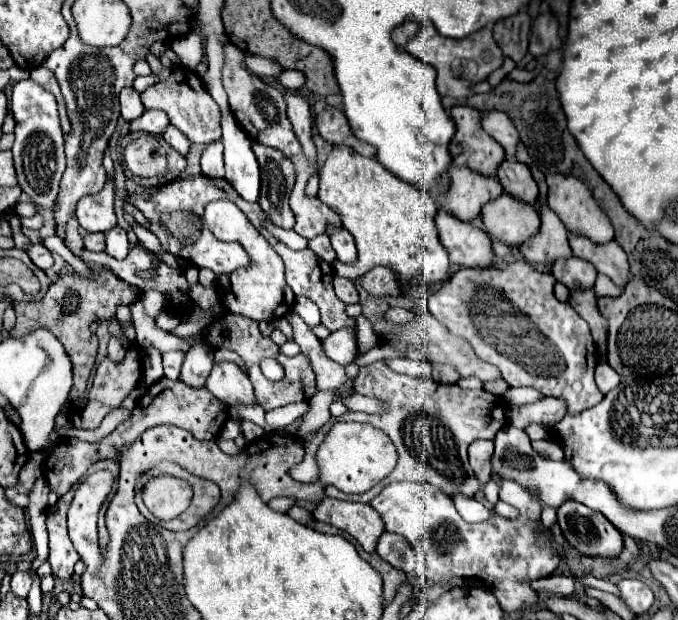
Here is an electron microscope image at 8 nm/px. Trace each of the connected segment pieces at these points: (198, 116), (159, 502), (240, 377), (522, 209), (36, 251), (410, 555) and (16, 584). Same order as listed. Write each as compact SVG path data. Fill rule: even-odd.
M174 77L148 87L142 93L142 103L146 109L162 109L170 117L170 123L178 127L192 143L212 143L220 139L220 111L216 101L206 89L194 91L186 81L176 81Z
M158 475L144 485L142 499L152 515L168 521L188 509L192 487L188 481L176 479L174 475Z
M216 363L206 381L206 389L220 401L234 403L254 403L252 383L248 375L236 363Z
M502 193L500 199L486 203L480 217L492 239L510 245L524 243L540 229L538 211L528 203L520 203L520 199L514 199L508 193Z
M34 243L34 245L30 245L30 249L28 249L28 255L30 255L30 259L34 261L34 265L36 267L40 267L40 269L50 269L52 267L52 255L50 255L50 251L42 245L42 243Z
M384 531L378 539L376 553L384 561L388 561L392 567L396 567L404 573L412 573L416 567L416 553L412 551L410 543L402 535L392 535L392 533Z
M16 571L12 575L12 587L10 589L14 595L26 597L30 591L30 585L32 585L32 573L30 571Z

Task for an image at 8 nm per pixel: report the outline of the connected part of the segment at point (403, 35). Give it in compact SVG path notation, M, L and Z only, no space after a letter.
M406 21L406 23L402 23L400 27L396 27L394 31L392 31L392 41L398 45L398 47L404 47L414 35L416 35L416 31L418 31L418 23L416 21Z

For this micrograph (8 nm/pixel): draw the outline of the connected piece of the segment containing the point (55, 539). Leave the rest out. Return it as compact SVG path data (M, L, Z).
M78 485L72 488L62 497L58 499L58 503L54 507L50 507L48 517L46 517L46 529L48 529L48 537L50 537L50 567L54 577L70 581L74 575L74 565L80 561L78 551L74 549L70 537L68 537L68 529L66 529L66 513L72 501Z

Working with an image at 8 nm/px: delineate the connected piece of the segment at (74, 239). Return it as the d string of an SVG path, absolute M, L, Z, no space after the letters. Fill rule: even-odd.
M76 217L68 219L68 223L66 223L66 245L68 245L68 249L72 249L72 253L76 257L80 257L78 253L84 249L84 245L82 245L82 237L78 233L78 221L76 221Z

